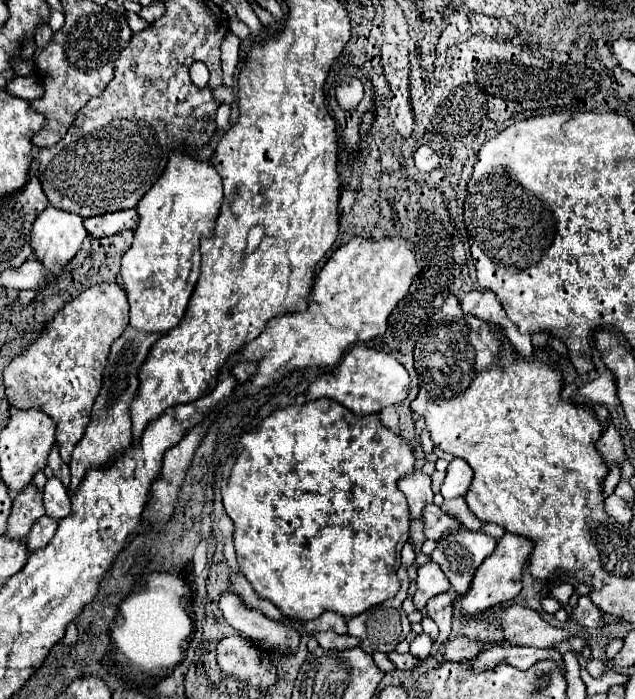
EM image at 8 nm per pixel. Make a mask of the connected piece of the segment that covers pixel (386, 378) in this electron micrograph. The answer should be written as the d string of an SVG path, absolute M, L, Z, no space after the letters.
M353 346L343 356L341 364L337 364L335 374L325 372L325 374L317 376L309 384L307 400L313 400L313 402L307 402L303 406L287 406L283 410L275 410L271 416L267 416L263 422L259 423L253 431L245 433L245 436L241 438L243 452L235 460L227 480L221 486L221 496L223 496L225 512L229 514L229 518L235 524L233 540L235 540L237 562L239 562L239 570L251 582L251 586L257 592L257 596L263 598L263 600L273 602L277 608L283 610L285 616L295 618L295 620L313 620L313 618L321 616L323 612L331 610L331 612L337 612L341 616L351 618L351 616L357 616L357 614L365 612L371 606L377 606L377 604L393 598L393 594L397 594L397 590L399 590L399 582L397 582L397 576L395 576L395 572L397 572L395 570L395 562L399 566L397 546L399 546L399 540L401 540L401 548L403 548L407 538L409 538L409 508L407 508L405 496L397 490L397 480L401 476L413 472L415 456L413 456L411 448L395 432L385 428L379 422L377 414L373 414L373 412L379 412L385 406L403 402L407 398L407 392L409 392L409 372L405 370L403 364L399 364L393 356L387 356L385 352L377 352L375 348Z

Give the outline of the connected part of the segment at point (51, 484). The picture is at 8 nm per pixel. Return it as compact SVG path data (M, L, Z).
M49 478L43 490L43 502L49 516L61 520L71 512L71 498L65 486L57 478Z

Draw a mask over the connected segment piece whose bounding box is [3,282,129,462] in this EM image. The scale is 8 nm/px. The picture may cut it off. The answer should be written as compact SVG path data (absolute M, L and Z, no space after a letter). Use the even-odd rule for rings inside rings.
M117 282L95 284L75 300L67 302L43 328L41 336L29 346L29 350L13 358L3 372L11 406L41 408L57 422L55 440L65 462L69 462L71 450L81 440L83 430L89 424L91 408L101 388L109 346L123 334L127 322L129 304L125 290Z

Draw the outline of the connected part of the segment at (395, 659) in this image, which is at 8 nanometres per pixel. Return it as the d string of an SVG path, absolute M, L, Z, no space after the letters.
M395 650L387 654L387 658L401 670L409 670L409 668L415 668L417 666L417 660L411 656L411 654L397 654Z

